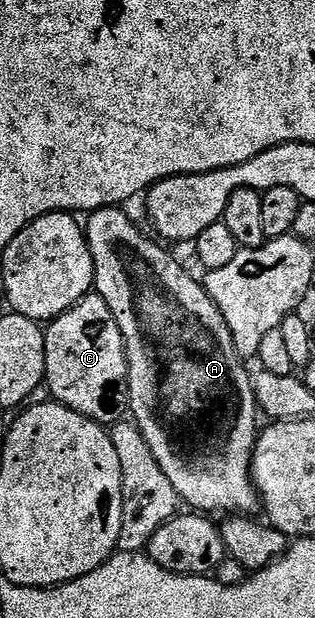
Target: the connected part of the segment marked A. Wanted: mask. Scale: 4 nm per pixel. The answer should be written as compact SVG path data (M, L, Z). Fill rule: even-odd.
M121 206L98 208L96 212L88 217L89 224L87 220L84 229L85 236L89 240L89 249L95 262L93 278L96 295L103 297L107 302L107 306L111 306L111 310L115 314L115 322L119 322L119 330L125 339L125 349L129 359L129 410L132 419L143 434L147 446L151 446L151 454L155 454L159 466L163 466L163 474L167 474L167 478L171 478L171 484L175 486L175 490L181 495L182 501L186 505L190 504L193 507L190 509L200 510L205 514L225 511L225 513L228 513L230 511L230 509L228 510L229 504L233 504L237 500L237 476L248 477L250 475L253 463L253 449L257 446L257 437L259 435L257 416L259 417L259 409L255 398L255 390L253 389L253 376L251 372L245 369L246 361L237 352L233 335L221 313L221 308L207 294L204 283L198 277L196 280L167 249L160 248L160 246L165 246L158 243L152 235L150 235L151 237L144 236L133 225L132 218L124 212L125 210Z

